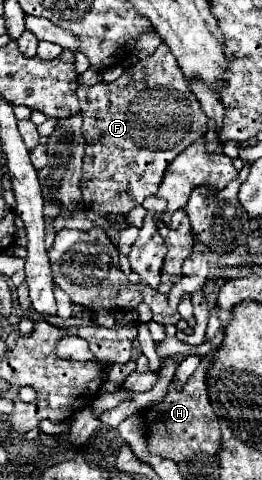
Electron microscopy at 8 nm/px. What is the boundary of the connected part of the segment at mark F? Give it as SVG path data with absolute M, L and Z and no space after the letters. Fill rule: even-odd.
M161 44L151 56L127 68L115 82L99 82L95 86L81 84L77 94L83 112L83 138L87 138L81 192L85 206L101 216L127 214L147 196L153 196L167 164L207 132L209 118L203 114L199 100L191 92L167 44Z

